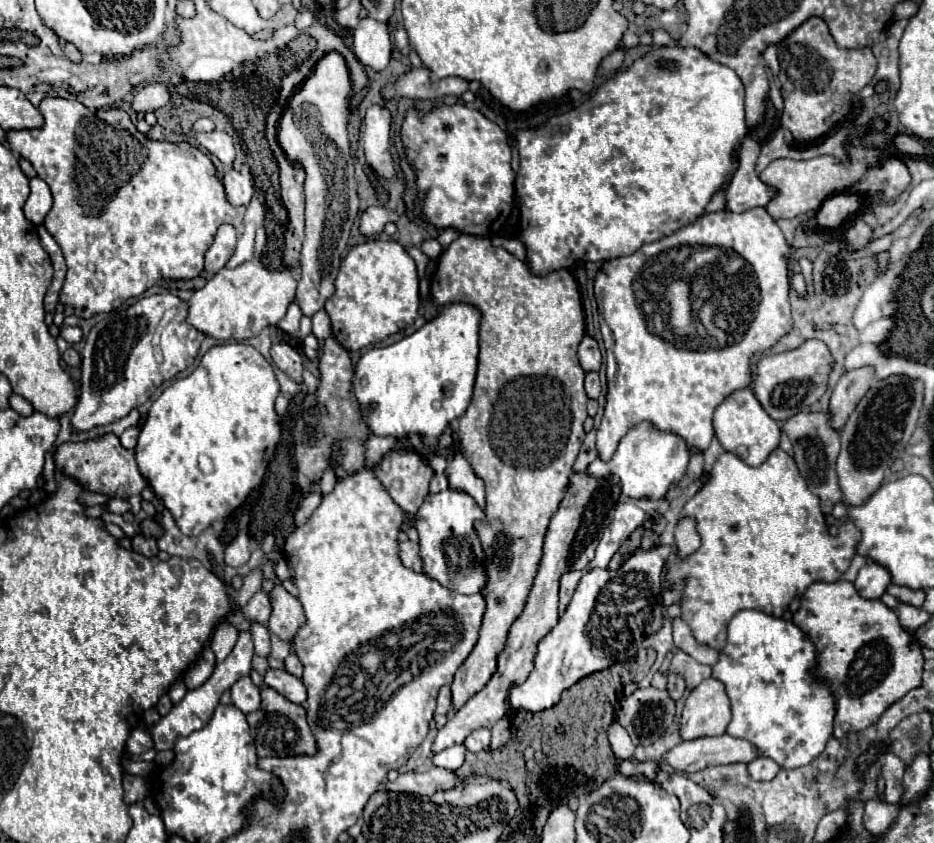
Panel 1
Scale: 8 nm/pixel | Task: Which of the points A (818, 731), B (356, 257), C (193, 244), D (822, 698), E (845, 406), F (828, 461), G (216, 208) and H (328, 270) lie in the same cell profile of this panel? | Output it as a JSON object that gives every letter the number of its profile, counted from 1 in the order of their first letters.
{"A":1,"B":2,"C":3,"D":1,"E":4,"F":5,"G":3,"H":6}

